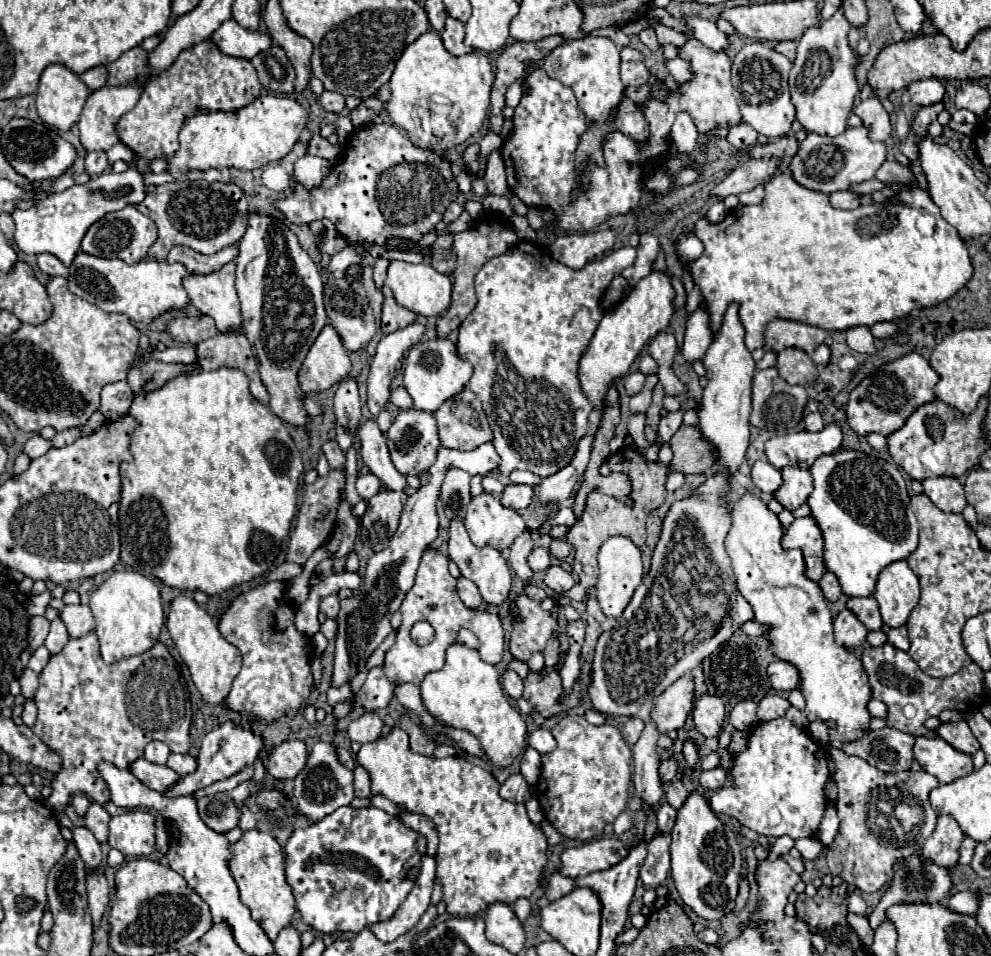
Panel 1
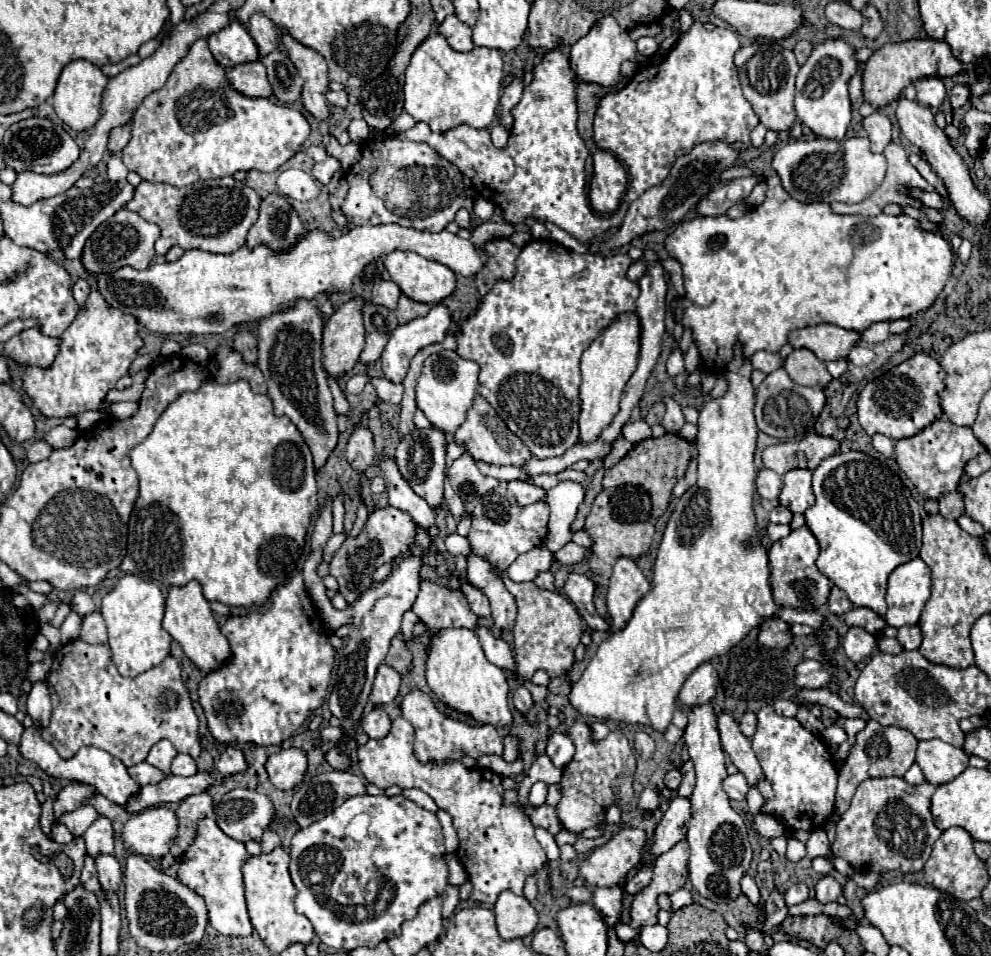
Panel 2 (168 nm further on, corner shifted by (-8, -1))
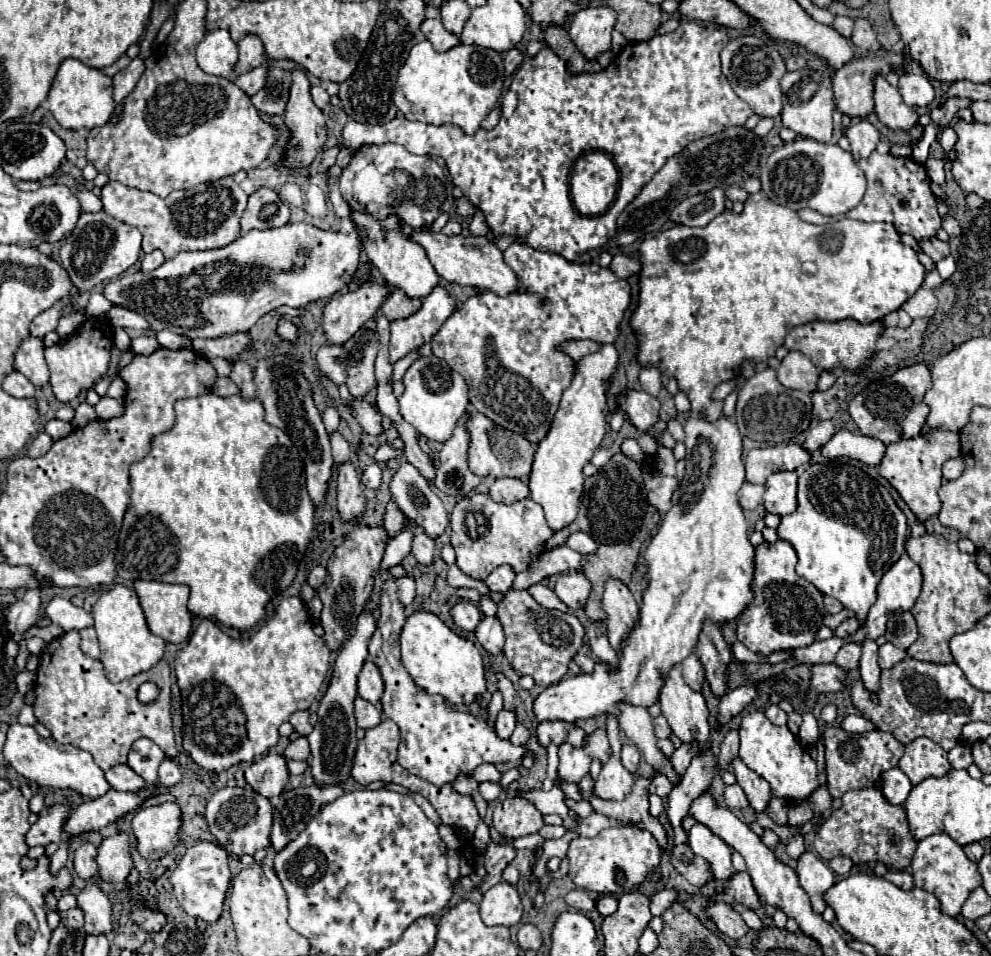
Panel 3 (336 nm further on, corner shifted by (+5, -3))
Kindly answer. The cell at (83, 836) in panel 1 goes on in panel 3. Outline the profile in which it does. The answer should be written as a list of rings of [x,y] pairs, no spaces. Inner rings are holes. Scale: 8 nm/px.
[[[97,885],[85,887],[77,897],[77,905],[85,915],[87,935],[109,935],[113,931],[111,903]]]

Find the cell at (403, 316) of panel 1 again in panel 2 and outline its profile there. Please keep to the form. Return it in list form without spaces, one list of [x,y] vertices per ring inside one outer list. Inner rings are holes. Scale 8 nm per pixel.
[[[400,295],[398,307],[396,307],[396,317],[398,317],[398,323],[404,325],[404,323],[408,323],[408,321],[412,321],[412,319],[424,317],[428,311],[430,311],[430,305],[426,305],[426,303],[416,303],[416,301],[408,299],[406,295]]]

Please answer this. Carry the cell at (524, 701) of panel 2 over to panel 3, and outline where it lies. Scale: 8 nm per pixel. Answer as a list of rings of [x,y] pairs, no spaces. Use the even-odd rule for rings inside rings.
[[[505,709],[499,711],[497,715],[497,721],[495,721],[495,733],[499,739],[509,739],[511,733],[515,729],[515,715],[513,713],[507,713]]]

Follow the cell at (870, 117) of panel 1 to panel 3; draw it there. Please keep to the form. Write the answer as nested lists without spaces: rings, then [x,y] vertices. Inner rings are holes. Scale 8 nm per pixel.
[[[859,119],[851,127],[847,127],[845,137],[851,143],[851,153],[853,153],[855,161],[867,159],[879,143],[879,131],[867,119]]]

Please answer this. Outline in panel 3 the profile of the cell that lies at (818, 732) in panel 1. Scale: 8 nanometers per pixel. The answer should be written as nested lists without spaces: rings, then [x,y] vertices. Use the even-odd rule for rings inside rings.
[[[849,715],[849,717],[845,717],[843,723],[841,723],[841,727],[845,731],[849,731],[849,733],[865,733],[865,731],[877,729],[869,719],[865,719],[861,715]]]

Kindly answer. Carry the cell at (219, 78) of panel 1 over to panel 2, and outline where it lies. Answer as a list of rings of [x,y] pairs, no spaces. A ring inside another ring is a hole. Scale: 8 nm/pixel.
[[[250,61],[234,67],[224,67],[228,85],[246,97],[270,97],[272,89],[266,79],[264,65],[260,61]]]

